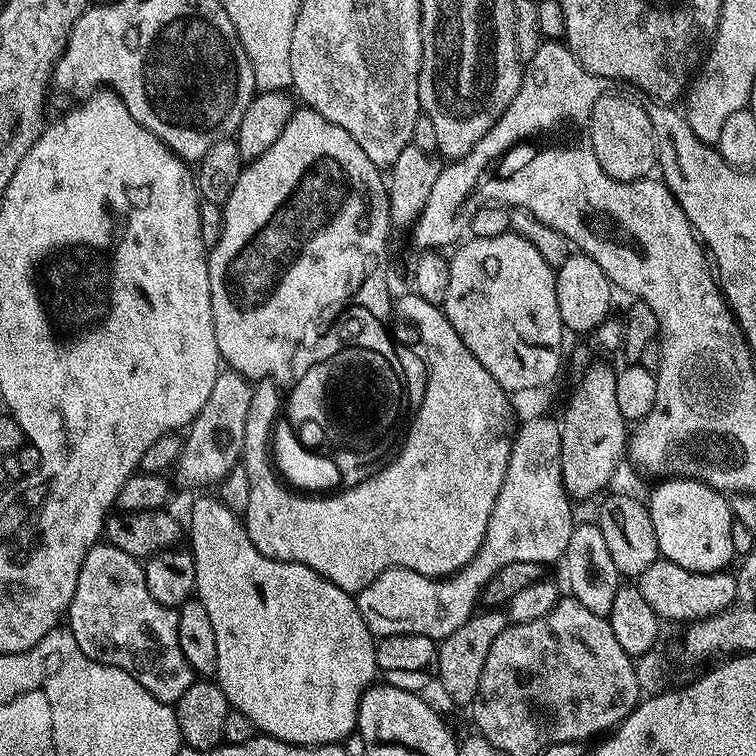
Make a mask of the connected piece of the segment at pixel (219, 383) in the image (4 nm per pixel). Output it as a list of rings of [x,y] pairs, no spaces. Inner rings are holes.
[[[231,370],[221,371],[220,376],[214,382],[214,390],[210,390],[210,398],[206,398],[206,406],[202,406],[202,410],[198,410],[198,414],[192,420],[190,427],[187,429],[186,435],[183,437],[182,443],[180,445],[180,456],[176,459],[174,465],[174,473],[176,472],[176,480],[180,484],[185,484],[188,488],[200,488],[196,490],[204,490],[207,484],[212,484],[212,486],[219,485],[220,481],[232,471],[233,468],[237,467],[241,463],[242,453],[244,450],[244,426],[246,424],[246,410],[250,408],[250,398],[252,397],[253,385],[249,383],[245,377],[241,376],[238,372],[233,372]]]

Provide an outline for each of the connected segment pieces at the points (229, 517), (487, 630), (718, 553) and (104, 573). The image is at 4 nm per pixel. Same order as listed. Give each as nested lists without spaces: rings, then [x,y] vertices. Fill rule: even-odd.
[[[200,494],[192,504],[192,545],[190,551],[196,563],[195,595],[206,606],[206,614],[210,614],[210,623],[214,625],[214,639],[218,646],[218,662],[216,663],[215,683],[219,684],[222,694],[233,709],[240,711],[252,723],[257,733],[272,736],[287,744],[335,744],[343,741],[356,727],[356,715],[360,712],[360,699],[364,692],[377,679],[376,645],[372,631],[366,626],[362,614],[358,610],[353,593],[344,592],[334,582],[322,578],[314,570],[289,560],[266,558],[250,542],[241,517],[231,512],[215,495]]]
[[[477,611],[454,634],[439,641],[436,653],[436,676],[440,688],[456,704],[471,705],[477,699],[476,691],[482,678],[482,666],[486,666],[486,654],[490,654],[490,646],[494,646],[494,638],[502,634],[510,621],[503,611]],[[484,611],[484,612],[483,612]]]
[[[664,478],[659,481],[660,484],[652,492],[652,497],[647,497],[646,503],[648,513],[654,522],[654,534],[658,538],[658,546],[660,547],[660,556],[665,560],[674,562],[678,566],[682,566],[691,572],[723,572],[729,567],[728,563],[734,560],[734,542],[732,541],[732,526],[734,517],[732,515],[732,505],[729,497],[723,492],[717,492],[715,488],[711,488],[708,484],[703,484],[700,480],[682,480],[679,478]]]
[[[97,542],[86,554],[82,562],[82,570],[78,574],[78,586],[74,590],[74,598],[66,613],[66,626],[74,634],[74,642],[91,660],[99,664],[109,664],[115,668],[126,670],[154,698],[164,704],[175,705],[182,694],[194,683],[194,673],[190,662],[186,662],[186,654],[182,654],[182,646],[178,646],[178,611],[167,608],[154,598],[150,598],[150,590],[146,590],[143,563],[137,557],[118,550],[107,542]]]

